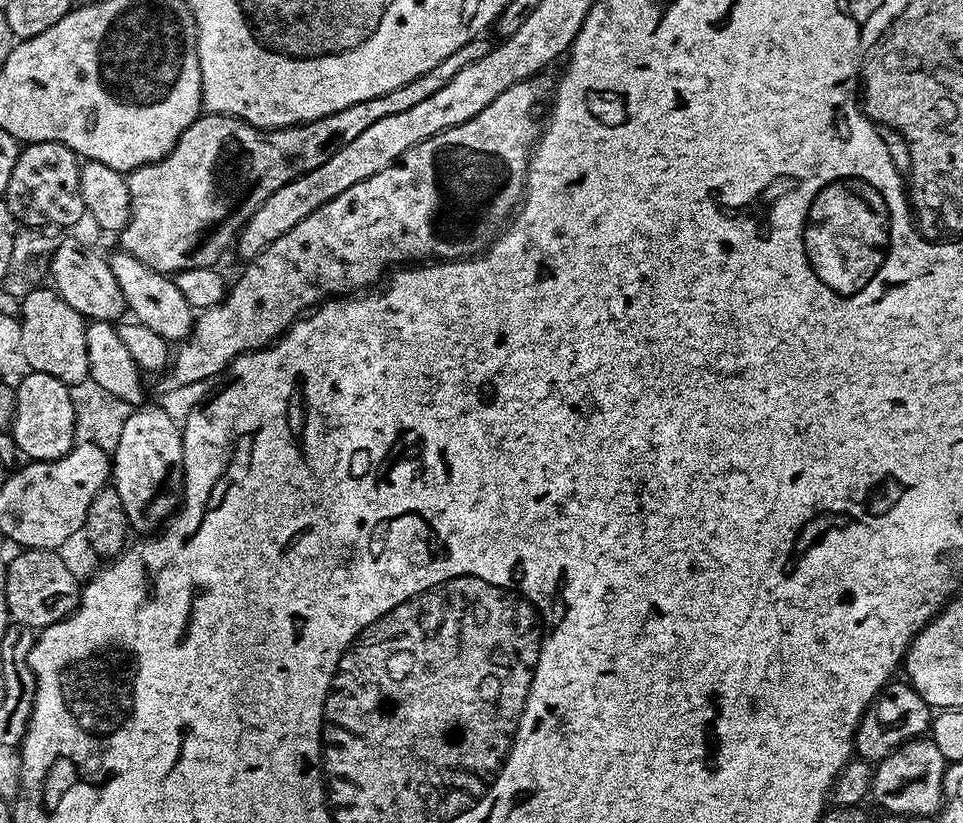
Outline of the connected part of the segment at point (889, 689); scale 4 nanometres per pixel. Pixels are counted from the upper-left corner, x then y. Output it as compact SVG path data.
M889 682L862 714L854 737L854 752L859 759L879 762L897 748L907 744L909 740L919 740L929 735L934 715L932 705L925 702L911 684L896 683Z

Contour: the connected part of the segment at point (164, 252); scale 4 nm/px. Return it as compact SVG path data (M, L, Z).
M479 36L472 39L426 74L406 82L406 86L398 86L398 90L378 94L378 98L366 98L366 102L354 102L354 106L346 106L346 110L338 110L334 114L306 124L265 130L255 128L253 124L248 124L236 116L197 116L195 122L178 138L170 155L127 173L130 218L128 225L118 233L119 247L138 258L138 262L146 262L146 266L165 274L175 274L187 268L211 268L219 265L220 255L231 244L233 247L245 222L255 214L258 206L262 206L262 202L266 202L266 198L270 198L270 194L274 194L274 190L286 186L286 182L290 182L300 173L322 166L322 162L329 160L339 148L354 142L358 134L363 134L368 127L374 126L374 122L390 118L390 114L403 114L416 103L430 98L435 91L442 90L455 74L489 53L492 44L485 38Z

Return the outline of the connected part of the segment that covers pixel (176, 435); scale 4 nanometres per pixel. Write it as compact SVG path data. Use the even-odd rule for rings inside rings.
M140 406L132 410L126 418L118 444L110 452L112 461L111 487L116 488L122 498L125 516L131 531L136 534L152 534L157 531L180 507L184 490L184 434L178 420L164 408Z

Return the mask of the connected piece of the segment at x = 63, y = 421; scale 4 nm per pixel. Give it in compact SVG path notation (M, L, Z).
M31 371L26 378L23 378L20 385L16 388L16 413L12 423L10 433L12 441L16 443L19 455L33 460L57 460L66 455L78 443L78 427L74 406L71 404L71 396L68 393L69 385L54 378L50 374Z

